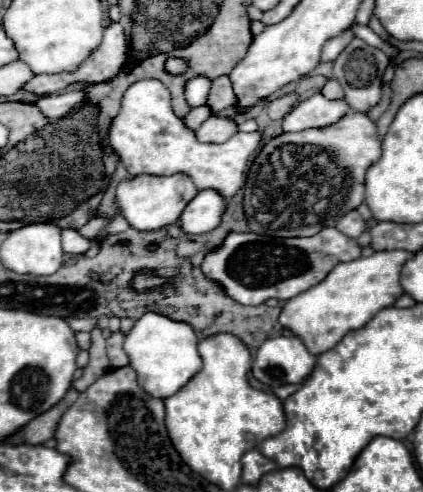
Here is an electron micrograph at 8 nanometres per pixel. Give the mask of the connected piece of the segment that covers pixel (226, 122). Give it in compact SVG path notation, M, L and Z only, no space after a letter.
M211 115L201 125L201 129L197 129L197 139L205 141L205 143L223 143L225 139L229 139L235 133L237 133L237 123L231 117Z

